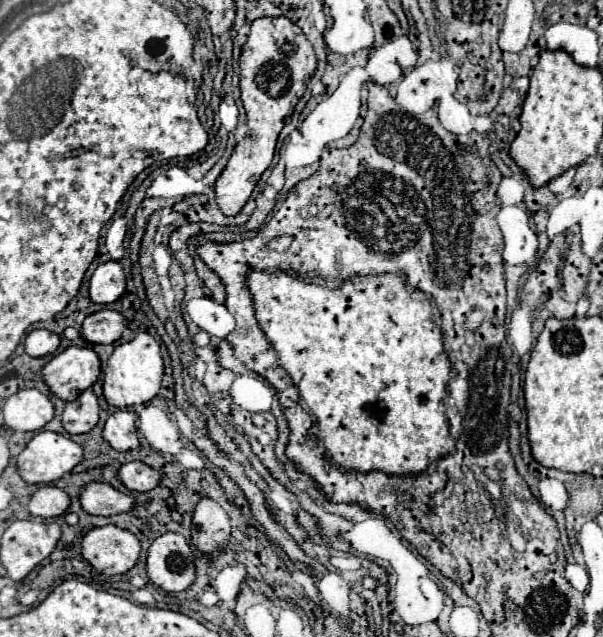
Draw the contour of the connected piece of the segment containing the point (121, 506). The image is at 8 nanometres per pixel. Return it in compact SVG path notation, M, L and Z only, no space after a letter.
M92 482L84 486L80 494L80 502L82 508L94 516L114 516L114 514L130 512L136 506L132 496L118 492L110 484L100 484L100 482Z

